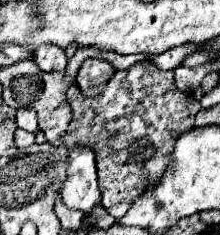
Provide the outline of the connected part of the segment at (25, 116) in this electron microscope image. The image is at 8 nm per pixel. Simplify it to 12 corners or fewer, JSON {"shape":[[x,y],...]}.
{"shape":[[29,108],[17,112],[17,126],[35,132],[37,116]]}

